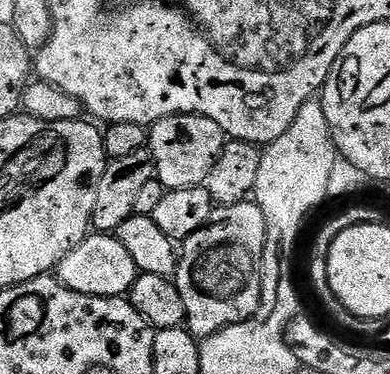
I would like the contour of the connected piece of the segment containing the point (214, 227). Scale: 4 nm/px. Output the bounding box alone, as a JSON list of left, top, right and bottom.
[176,202,265,338]

